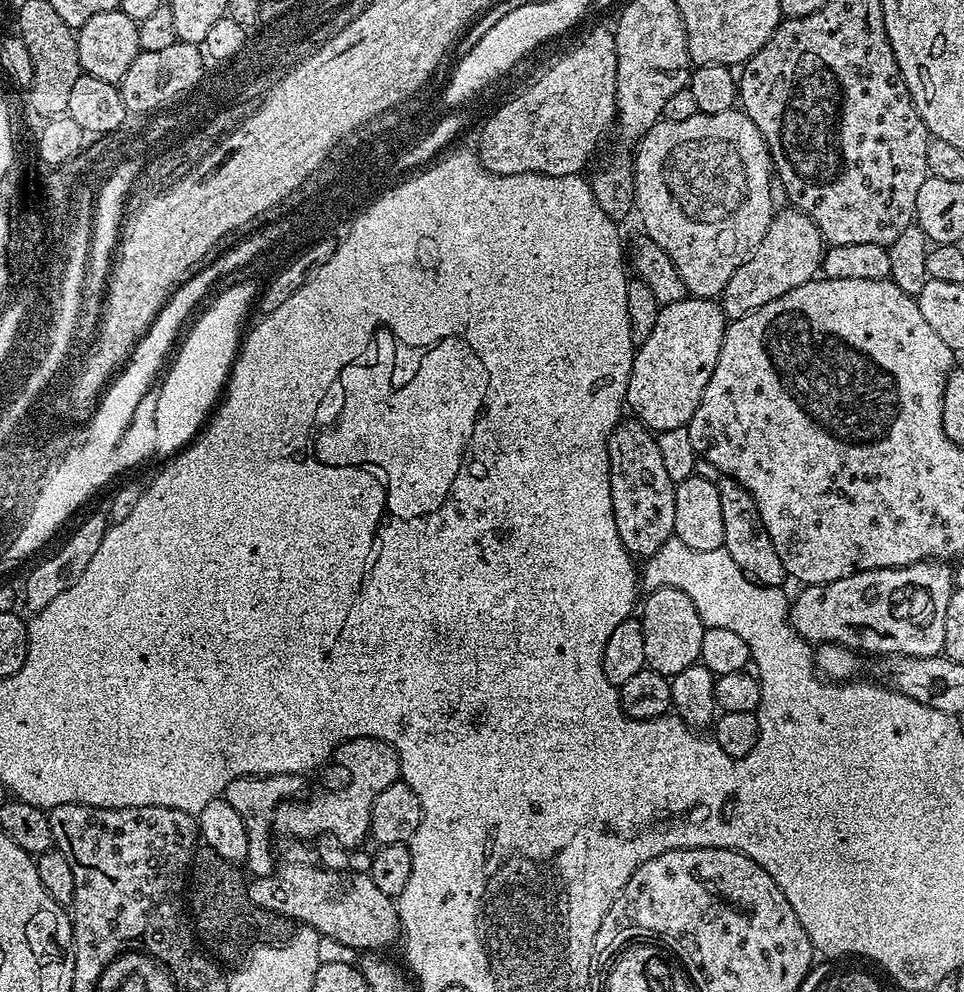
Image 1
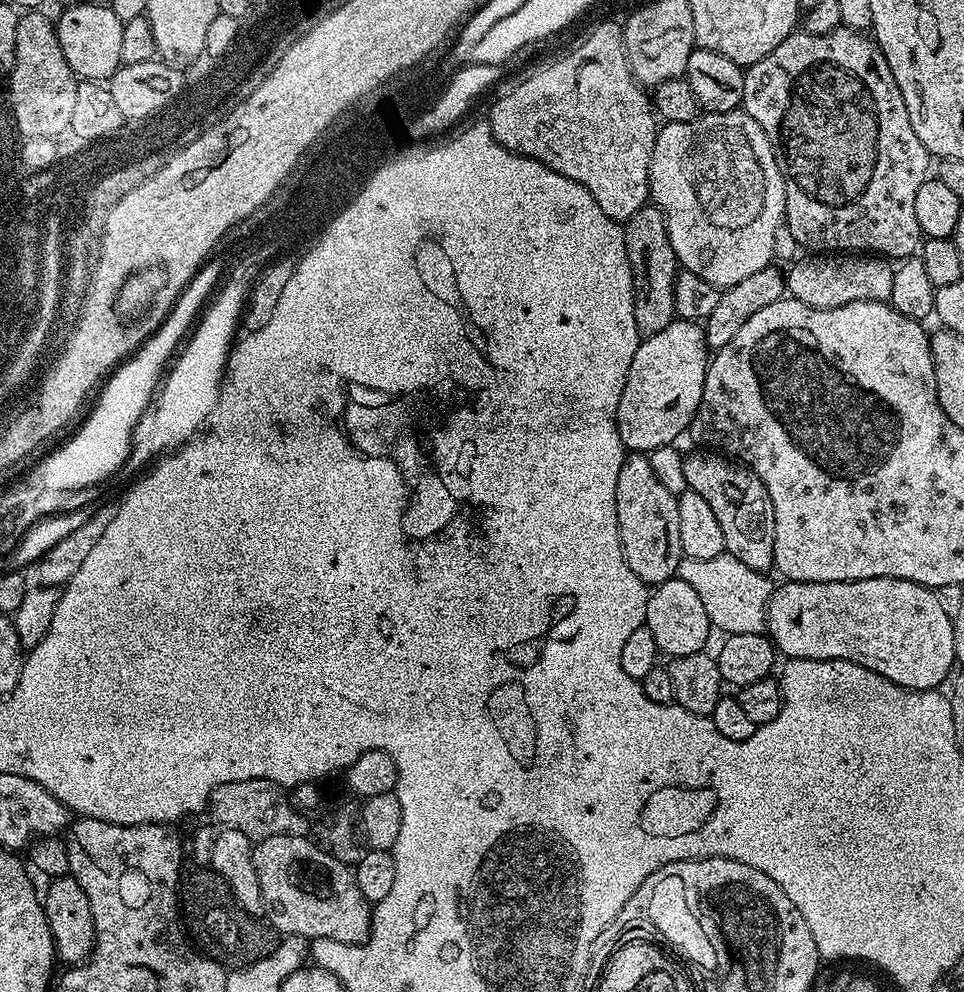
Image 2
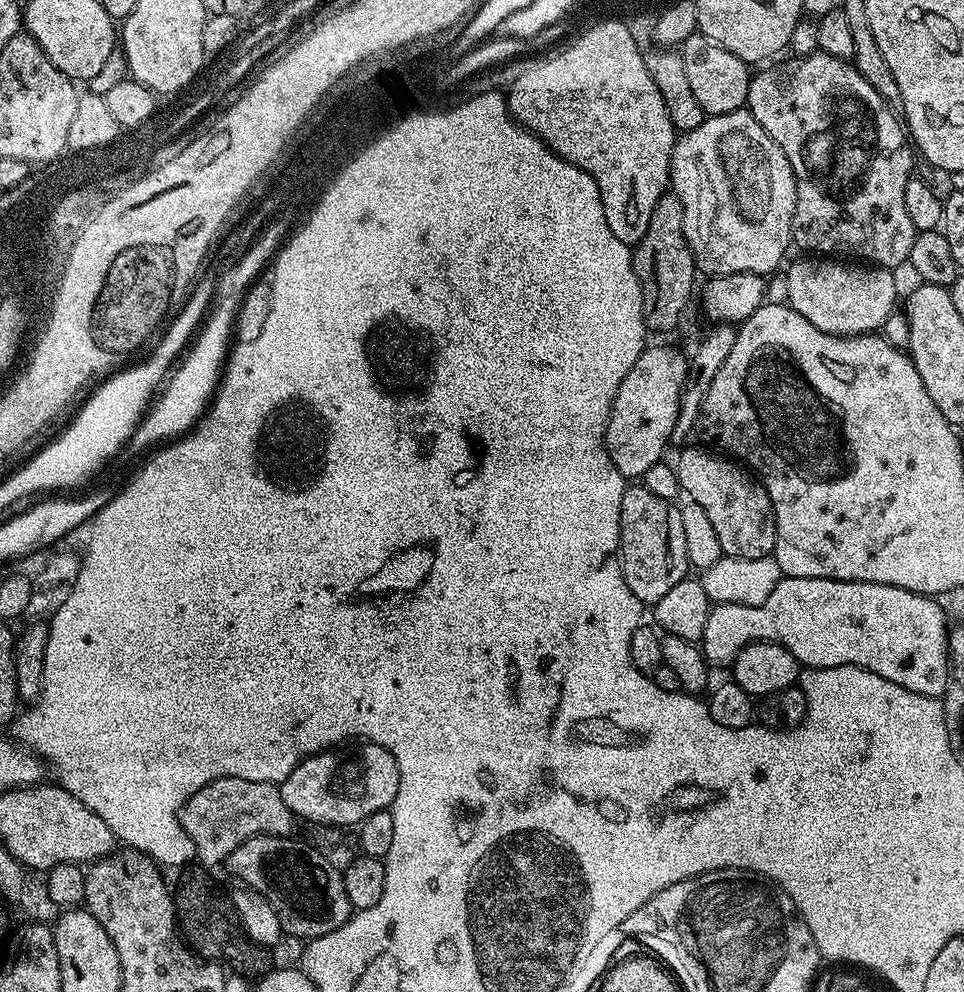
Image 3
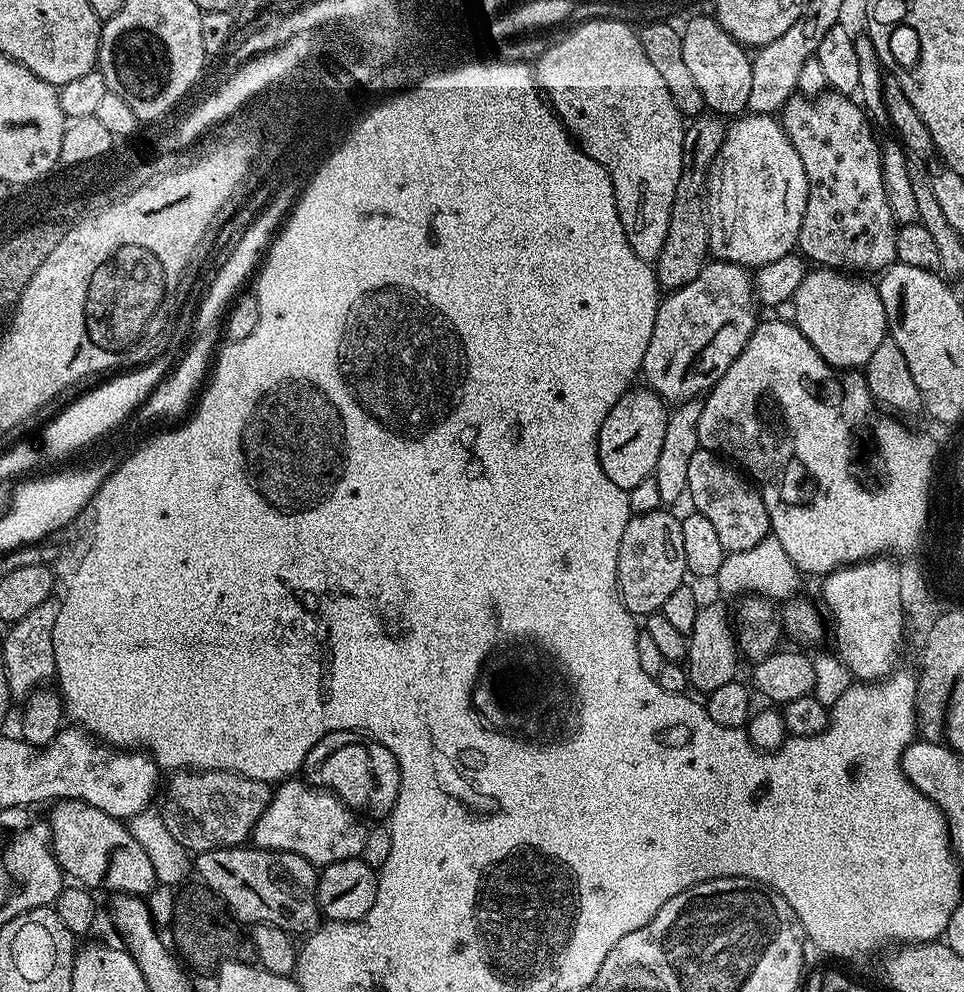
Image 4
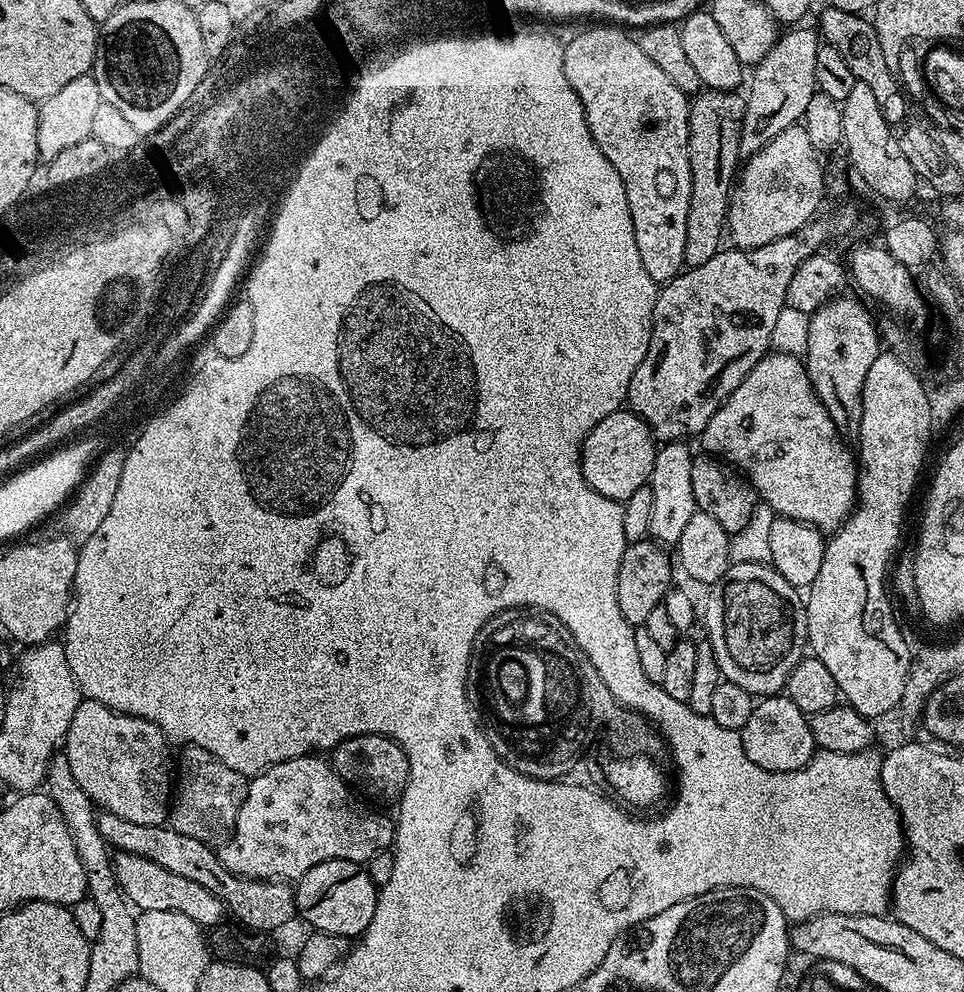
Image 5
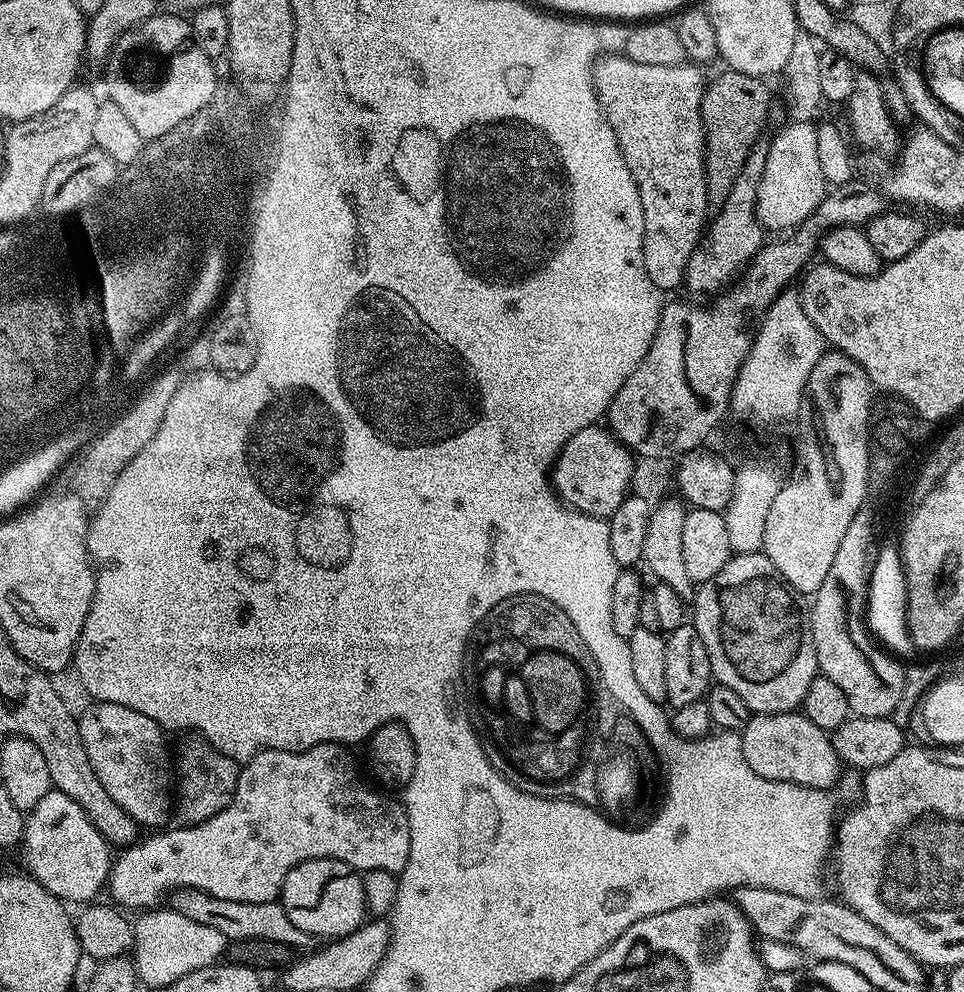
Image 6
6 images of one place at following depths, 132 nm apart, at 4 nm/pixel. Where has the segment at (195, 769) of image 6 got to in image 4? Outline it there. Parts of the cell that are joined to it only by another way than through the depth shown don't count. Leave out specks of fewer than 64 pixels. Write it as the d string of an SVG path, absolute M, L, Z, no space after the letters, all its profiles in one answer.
M223 768L211 770L176 770L171 773L172 781L164 792L164 809L159 816L164 820L164 828L189 853L199 854L212 848L234 848L249 839L254 826L266 810L274 788L269 781L255 780L237 772L226 772Z

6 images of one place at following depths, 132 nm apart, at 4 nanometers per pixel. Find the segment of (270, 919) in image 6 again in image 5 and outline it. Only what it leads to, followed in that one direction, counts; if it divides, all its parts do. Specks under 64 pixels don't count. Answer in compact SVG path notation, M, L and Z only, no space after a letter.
M116 852L112 869L118 886L128 897L128 903L140 912L150 910L181 912L205 930L215 928L225 919L224 903L214 894L210 894L206 886L198 886L198 882L190 882L190 878L181 878L179 874L158 866L158 862L150 862L150 858L138 858L138 854L129 852Z

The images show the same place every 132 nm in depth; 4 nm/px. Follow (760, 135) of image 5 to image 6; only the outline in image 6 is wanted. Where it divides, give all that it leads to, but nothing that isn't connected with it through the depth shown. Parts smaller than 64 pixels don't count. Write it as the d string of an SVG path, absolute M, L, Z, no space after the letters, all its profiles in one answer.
M761 142L754 146L750 158L746 158L746 166L742 166L742 174L738 174L730 194L726 194L726 202L722 202L722 206L715 209L684 275L684 284L690 291L723 293L764 247L766 229L761 226L759 218L756 217L756 203L758 186L762 186L762 174L766 170L767 153L767 143Z

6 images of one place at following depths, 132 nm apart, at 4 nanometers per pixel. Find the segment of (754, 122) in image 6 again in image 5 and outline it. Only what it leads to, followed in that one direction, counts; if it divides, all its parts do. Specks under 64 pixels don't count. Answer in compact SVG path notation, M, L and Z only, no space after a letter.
M713 88L701 91L691 101L688 109L688 157L690 158L690 214L686 214L686 254L684 262L688 268L710 262L714 254L721 251L720 232L725 231L728 219L728 202L734 192L734 181L741 163L740 135L744 129L744 96L739 91L723 92Z

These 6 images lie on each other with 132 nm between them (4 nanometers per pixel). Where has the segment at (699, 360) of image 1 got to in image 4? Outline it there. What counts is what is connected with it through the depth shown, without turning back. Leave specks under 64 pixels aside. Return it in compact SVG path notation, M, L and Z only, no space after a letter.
M647 386L633 387L614 402L614 410L606 414L598 434L600 465L614 486L627 490L655 473L658 454L662 454L662 438L666 438L669 411L665 400Z

